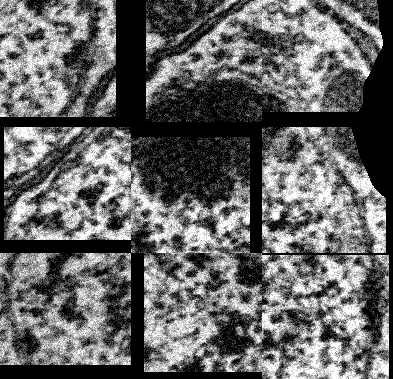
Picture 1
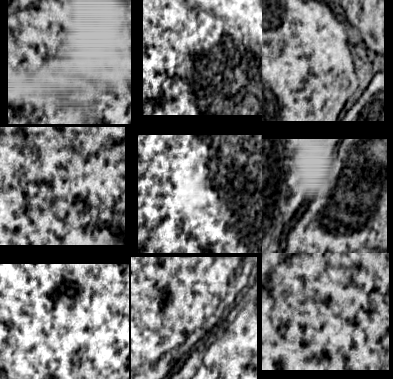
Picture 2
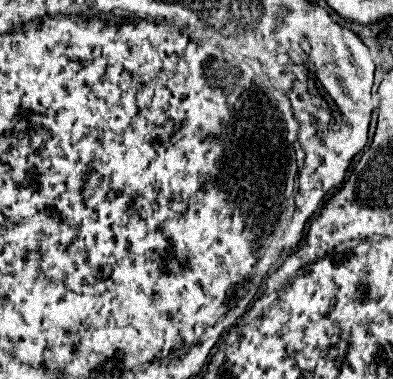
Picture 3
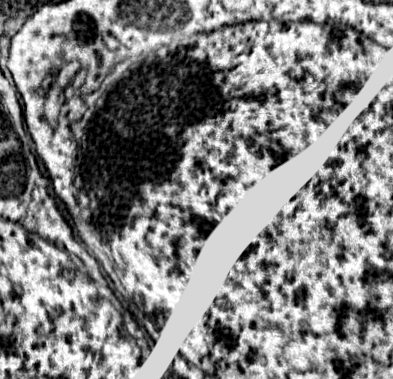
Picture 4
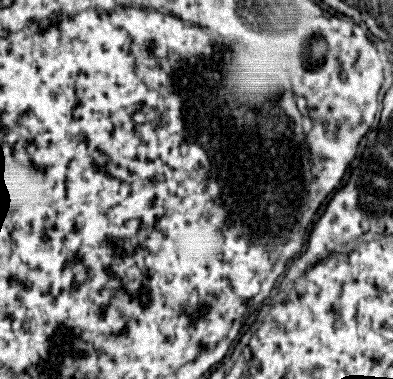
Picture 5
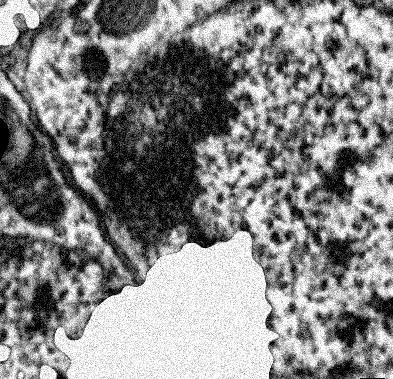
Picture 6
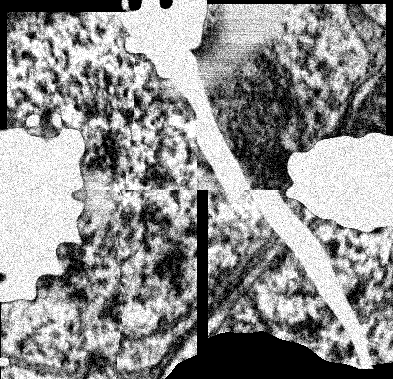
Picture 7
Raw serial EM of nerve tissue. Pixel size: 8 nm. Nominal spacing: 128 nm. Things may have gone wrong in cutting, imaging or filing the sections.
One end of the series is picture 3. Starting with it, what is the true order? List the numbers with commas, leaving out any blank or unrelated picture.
3, 1, 4, 5, 6, 2, 7

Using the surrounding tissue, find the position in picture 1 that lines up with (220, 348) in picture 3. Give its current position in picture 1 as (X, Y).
(26, 181)

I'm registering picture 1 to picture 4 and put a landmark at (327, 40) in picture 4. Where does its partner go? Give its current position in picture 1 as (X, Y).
(366, 287)

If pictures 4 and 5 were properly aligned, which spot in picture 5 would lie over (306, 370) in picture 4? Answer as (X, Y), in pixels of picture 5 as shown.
(94, 348)

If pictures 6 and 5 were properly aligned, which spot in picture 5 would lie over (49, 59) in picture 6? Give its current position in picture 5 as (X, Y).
(356, 53)

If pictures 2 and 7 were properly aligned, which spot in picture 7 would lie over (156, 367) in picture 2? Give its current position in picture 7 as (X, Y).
(167, 340)

